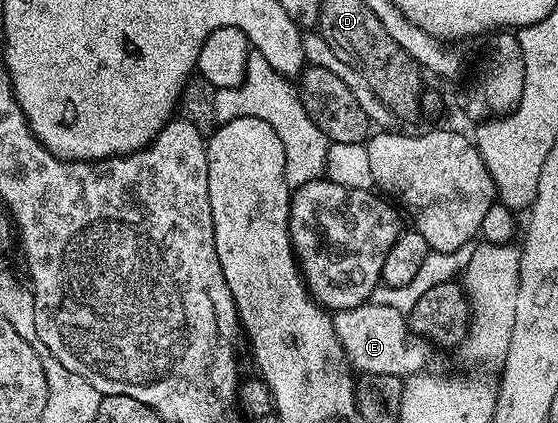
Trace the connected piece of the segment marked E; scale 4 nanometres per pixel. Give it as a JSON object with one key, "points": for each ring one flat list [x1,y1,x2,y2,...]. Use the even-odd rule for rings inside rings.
{"points":[[367,303,362,306,354,306,350,310,342,310,332,316,332,325,342,342,344,352,348,355,348,362,353,369,360,374,390,374,407,378,425,371,429,366,428,359,434,353,433,345,429,344,418,334,414,334,408,326,408,317,399,312,394,306,382,306,381,304]]}

